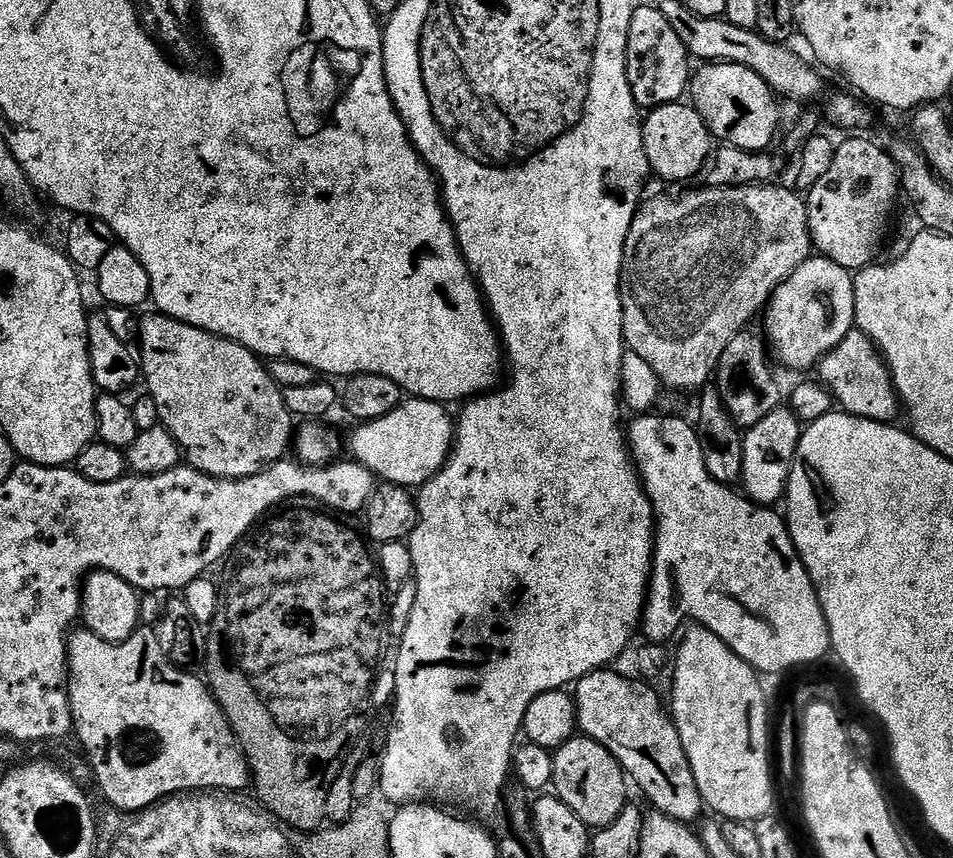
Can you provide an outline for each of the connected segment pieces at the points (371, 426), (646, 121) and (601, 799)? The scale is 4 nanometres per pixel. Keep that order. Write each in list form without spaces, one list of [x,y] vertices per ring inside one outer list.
[[[408,398],[399,404],[393,412],[377,420],[370,420],[359,425],[360,428],[352,436],[351,459],[366,466],[385,484],[398,484],[409,490],[419,489],[434,474],[442,470],[448,461],[448,455],[454,447],[454,420],[448,417],[449,409],[443,404],[435,404],[433,400]]]
[[[688,102],[663,104],[643,117],[644,149],[651,175],[664,180],[692,180],[701,175],[714,152],[714,137]]]
[[[573,735],[561,748],[555,749],[552,760],[551,787],[555,795],[566,802],[566,806],[570,806],[570,810],[574,810],[574,814],[582,818],[582,822],[590,830],[610,826],[610,822],[614,822],[614,818],[618,818],[618,814],[622,814],[622,810],[630,802],[630,781],[624,775],[624,767],[606,746],[594,742],[589,736]]]

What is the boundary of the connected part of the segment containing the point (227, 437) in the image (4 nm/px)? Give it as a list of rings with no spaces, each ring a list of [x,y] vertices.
[[[155,315],[146,317],[144,321],[141,319],[138,324],[138,339],[140,338],[138,359],[142,380],[145,385],[148,383],[148,388],[146,388],[147,395],[152,396],[154,406],[158,406],[160,424],[166,430],[170,430],[170,434],[174,434],[174,442],[178,442],[187,467],[219,480],[241,480],[247,476],[258,474],[263,468],[268,468],[271,464],[277,464],[279,460],[285,459],[289,455],[290,445],[294,440],[294,425],[292,426],[294,418],[290,414],[290,410],[286,410],[284,393],[280,385],[274,382],[274,378],[271,371],[266,367],[265,361],[246,346],[242,346],[233,340],[228,340],[225,336],[216,336],[213,332],[207,332],[198,326],[190,326],[186,322],[175,320],[173,316]]]

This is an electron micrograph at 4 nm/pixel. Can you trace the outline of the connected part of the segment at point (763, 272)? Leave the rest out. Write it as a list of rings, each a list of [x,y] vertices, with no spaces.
[[[764,182],[761,184],[744,184],[740,188],[710,188],[700,186],[697,192],[684,192],[681,196],[660,196],[657,200],[645,199],[640,207],[636,209],[636,217],[630,226],[630,234],[626,234],[626,246],[624,247],[624,257],[622,258],[622,274],[620,275],[620,297],[622,298],[622,330],[624,331],[624,342],[627,351],[638,354],[638,358],[642,358],[650,366],[650,370],[654,370],[654,374],[658,374],[661,385],[665,389],[673,388],[676,392],[692,392],[703,389],[716,375],[716,367],[722,358],[722,353],[726,351],[726,346],[730,346],[730,342],[734,342],[734,338],[738,338],[740,332],[745,331],[749,327],[748,324],[752,319],[759,317],[763,313],[767,303],[771,300],[773,293],[776,292],[778,286],[790,278],[790,274],[794,274],[794,270],[798,270],[798,266],[802,266],[802,262],[806,262],[813,255],[812,235],[808,226],[808,205],[805,197],[799,191],[788,188],[775,188],[775,183]]]

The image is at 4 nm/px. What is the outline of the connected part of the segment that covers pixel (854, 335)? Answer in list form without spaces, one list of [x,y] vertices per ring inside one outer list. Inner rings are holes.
[[[854,330],[846,334],[846,338],[842,338],[834,350],[827,352],[818,365],[818,379],[828,387],[833,401],[849,416],[886,424],[895,421],[896,415],[901,415],[902,405],[896,395],[892,376],[888,373],[888,365],[877,352],[876,343],[865,332]]]

